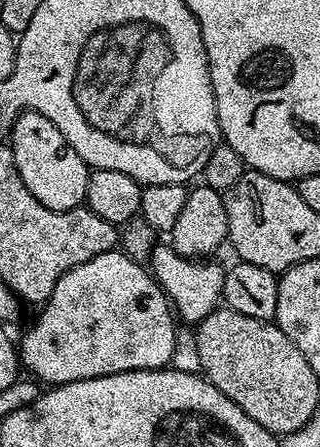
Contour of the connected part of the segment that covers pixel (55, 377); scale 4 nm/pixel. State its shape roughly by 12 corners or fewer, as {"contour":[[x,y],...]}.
{"contour":[[122,249],[57,280],[18,339],[64,386],[162,370],[173,307]]}

